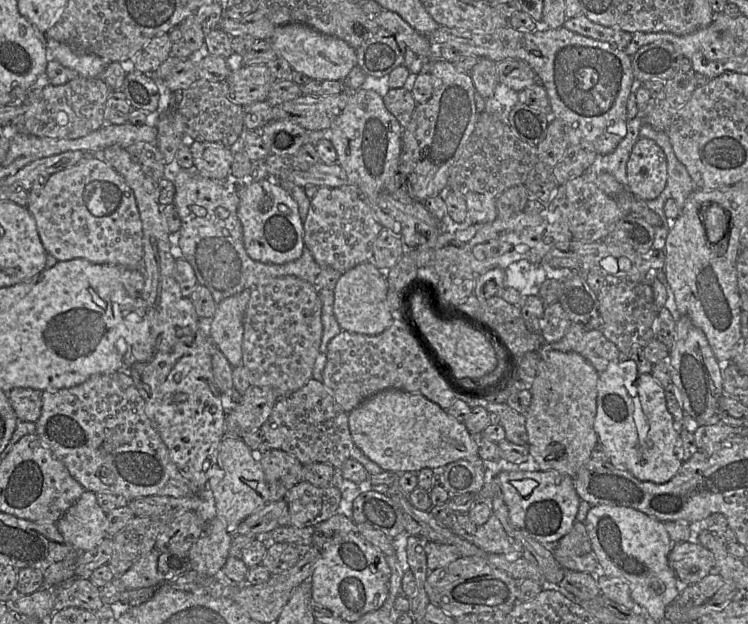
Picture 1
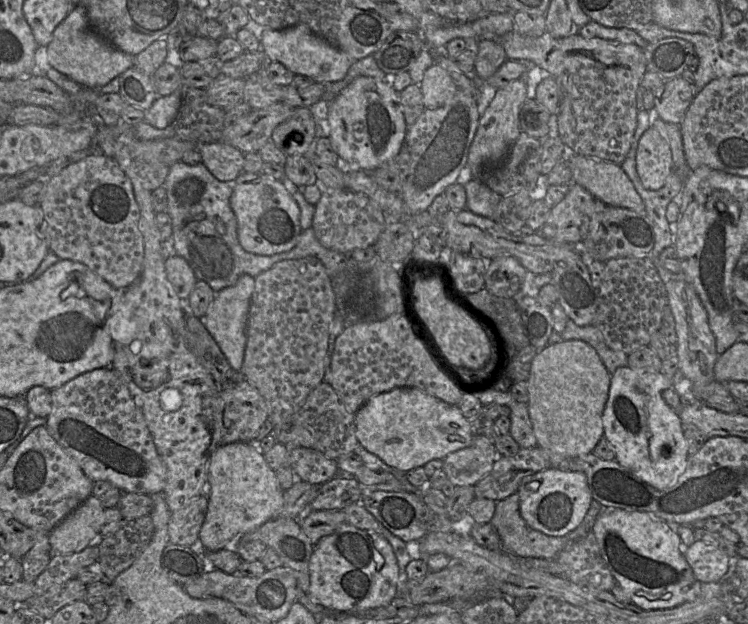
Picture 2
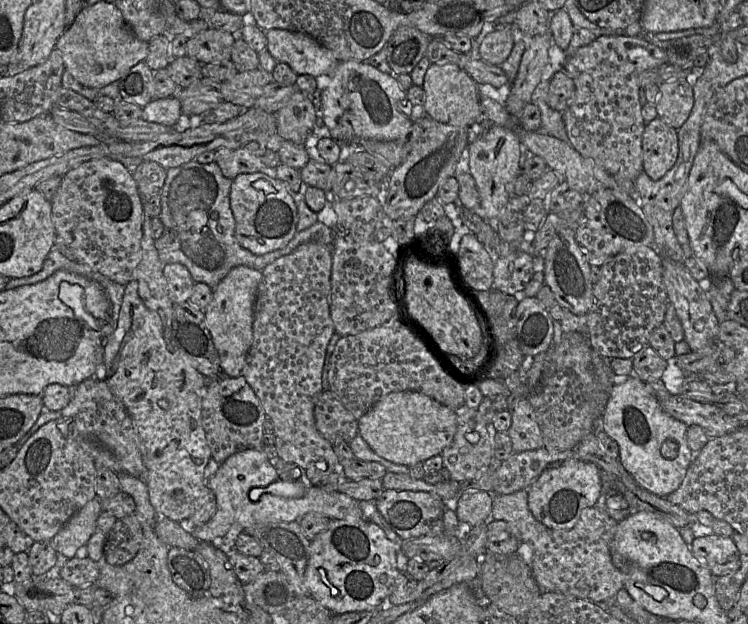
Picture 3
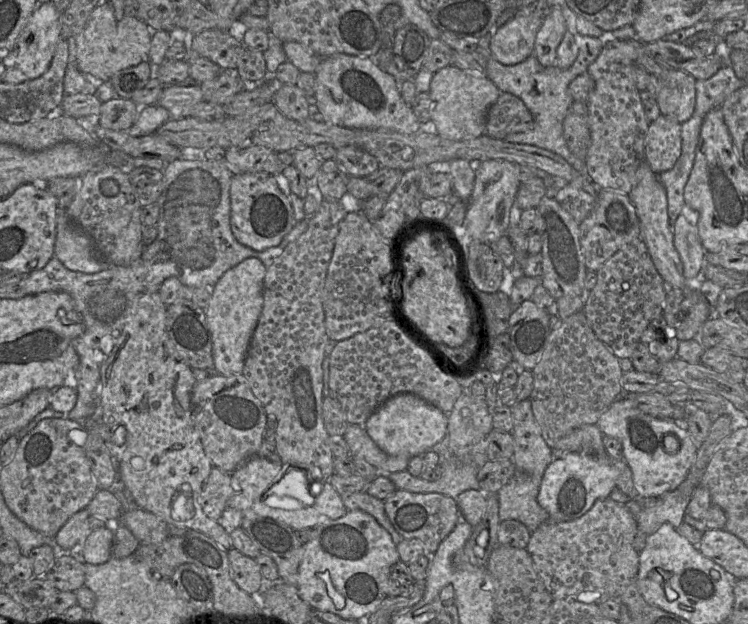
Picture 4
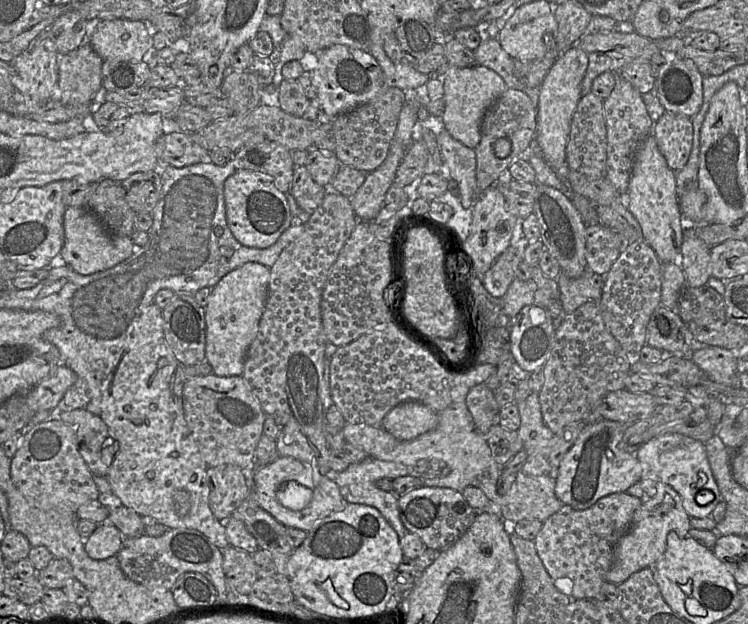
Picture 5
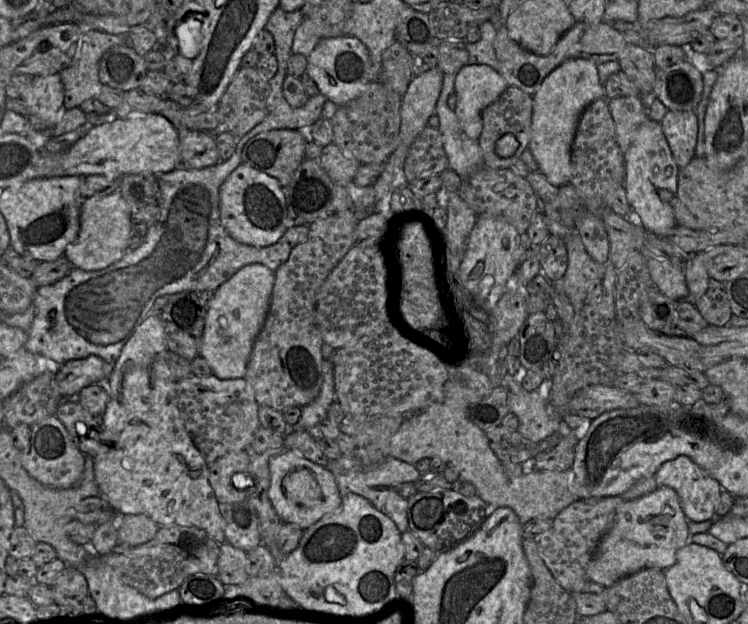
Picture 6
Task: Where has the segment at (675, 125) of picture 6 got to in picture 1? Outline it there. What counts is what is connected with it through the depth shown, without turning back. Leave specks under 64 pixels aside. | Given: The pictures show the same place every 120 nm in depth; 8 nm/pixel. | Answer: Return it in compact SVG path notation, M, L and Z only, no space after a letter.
M639 137L627 162L627 190L647 201L657 198L667 184L667 159L653 140Z

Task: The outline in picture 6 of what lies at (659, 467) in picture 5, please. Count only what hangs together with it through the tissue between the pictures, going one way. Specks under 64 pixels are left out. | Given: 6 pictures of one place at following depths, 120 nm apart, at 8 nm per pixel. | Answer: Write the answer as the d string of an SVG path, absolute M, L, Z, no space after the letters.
M678 456L673 460L664 462L655 473L654 478L658 487L668 486L677 492L682 510L688 520L694 522L714 521L722 487L715 478L688 456Z

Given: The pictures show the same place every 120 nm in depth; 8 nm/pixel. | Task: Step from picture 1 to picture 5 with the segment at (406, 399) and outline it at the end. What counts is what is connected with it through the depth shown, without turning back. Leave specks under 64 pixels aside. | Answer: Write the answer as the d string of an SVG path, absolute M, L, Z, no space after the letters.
M405 401L393 407L380 426L401 441L407 441L431 431L438 424L438 414L428 406Z

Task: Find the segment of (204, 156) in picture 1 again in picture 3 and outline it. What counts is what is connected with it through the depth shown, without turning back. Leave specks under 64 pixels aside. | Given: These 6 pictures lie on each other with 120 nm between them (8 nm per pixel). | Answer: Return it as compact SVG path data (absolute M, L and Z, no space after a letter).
M219 148L215 151L215 160L222 174L234 180L242 173L264 172L276 178L275 168L267 168L262 162L262 156L247 148Z

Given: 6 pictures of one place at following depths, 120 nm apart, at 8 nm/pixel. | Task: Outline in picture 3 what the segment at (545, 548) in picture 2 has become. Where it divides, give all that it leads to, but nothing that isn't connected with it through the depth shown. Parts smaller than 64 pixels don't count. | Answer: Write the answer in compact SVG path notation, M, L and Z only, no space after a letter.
M528 489L507 495L493 495L491 519L509 524L520 543L530 544L532 549L544 547L549 542L551 529L539 522L528 507Z

